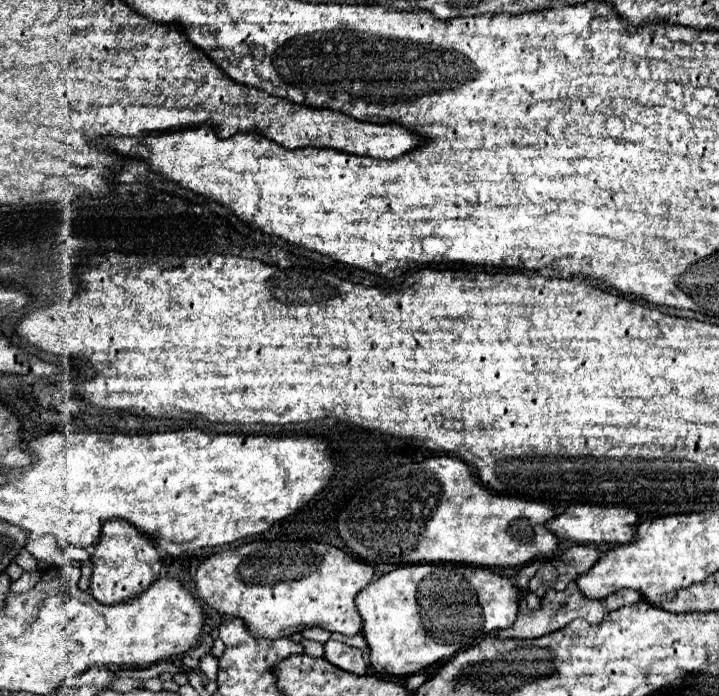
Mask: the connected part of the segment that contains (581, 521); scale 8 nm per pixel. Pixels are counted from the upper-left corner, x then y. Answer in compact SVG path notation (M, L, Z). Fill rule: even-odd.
M572 504L562 514L546 522L546 528L554 532L560 540L570 540L576 544L628 544L634 536L634 524L638 516L626 506L592 506L592 504Z

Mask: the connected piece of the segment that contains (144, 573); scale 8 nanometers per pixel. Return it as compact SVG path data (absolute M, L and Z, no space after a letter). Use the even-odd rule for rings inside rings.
M116 518L104 524L92 562L94 572L90 590L100 604L122 604L126 600L140 596L154 580L158 580L162 568L158 550L152 548L152 542L144 540L144 536L140 536L136 528L130 528L128 522Z

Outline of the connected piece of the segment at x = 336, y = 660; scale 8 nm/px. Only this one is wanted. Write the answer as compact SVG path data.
M328 640L324 644L324 658L330 664L334 664L340 670L350 672L350 674L362 676L368 672L368 664L364 662L364 652L360 648L352 648L352 646L346 646L336 640Z

